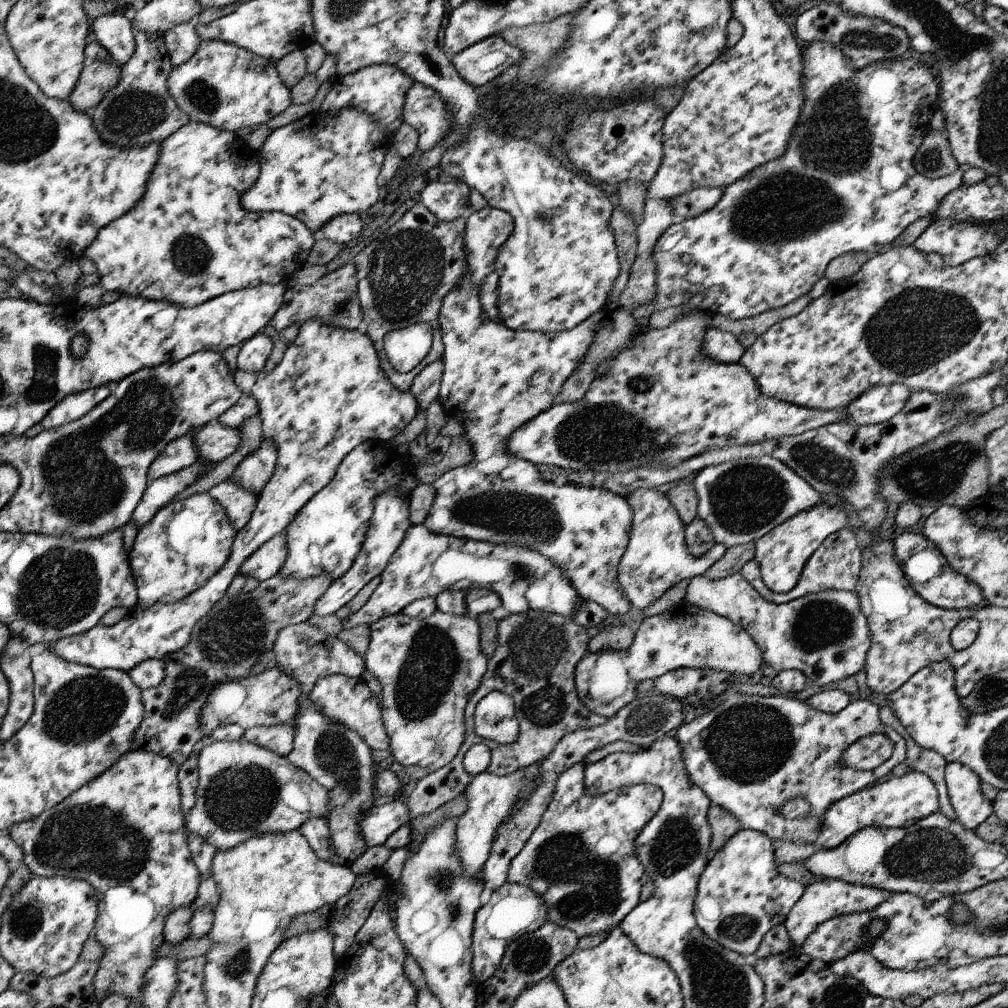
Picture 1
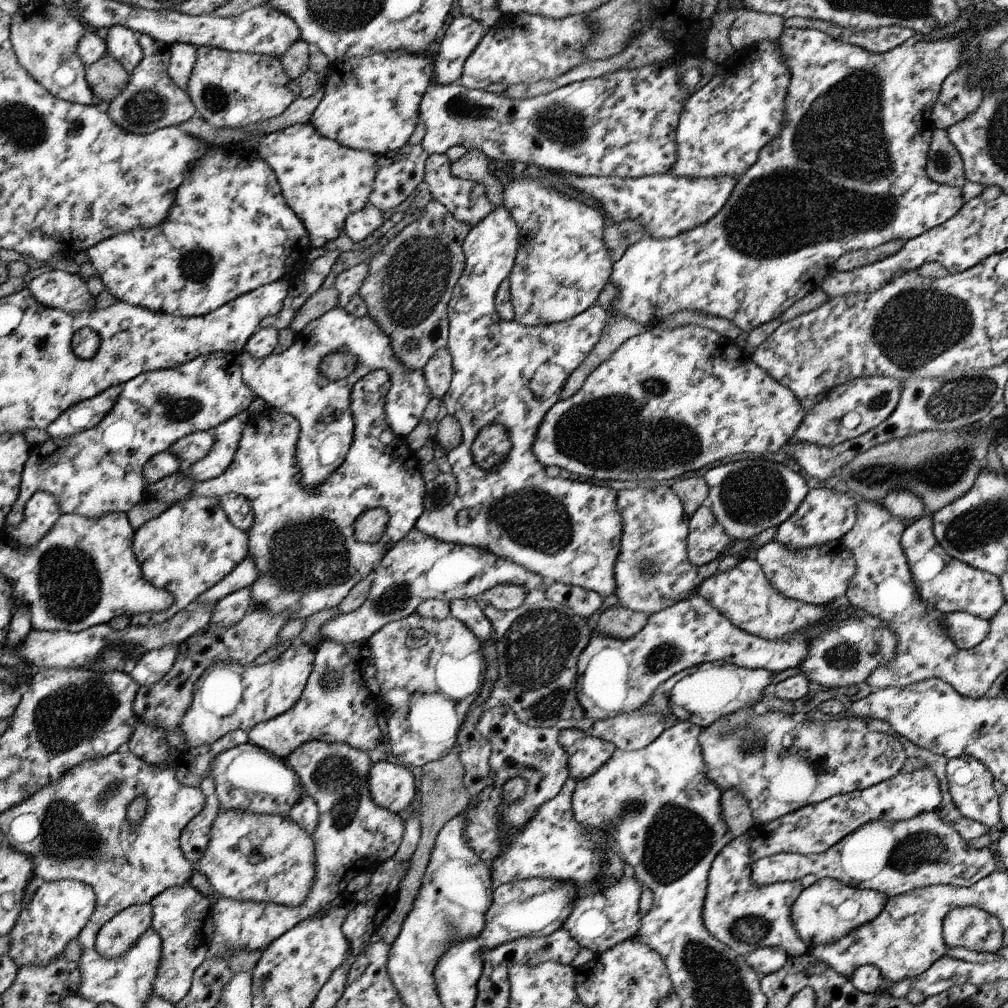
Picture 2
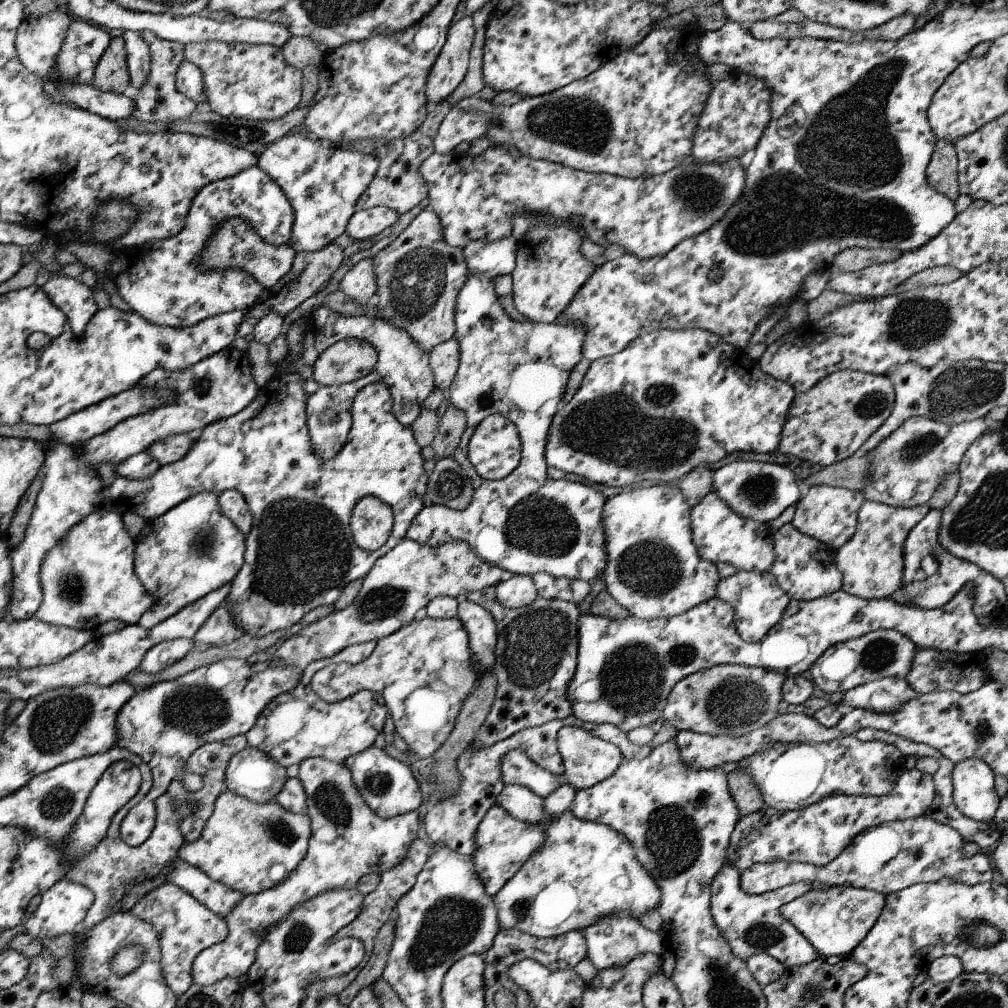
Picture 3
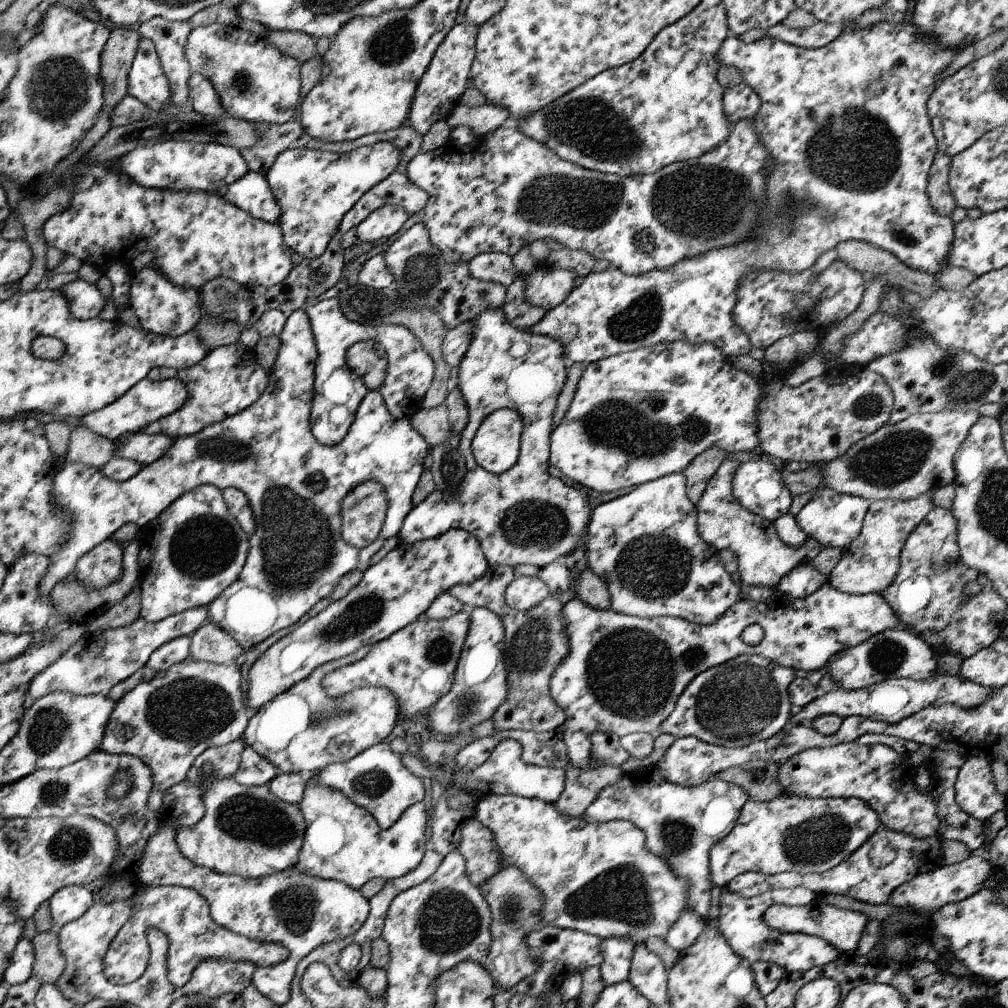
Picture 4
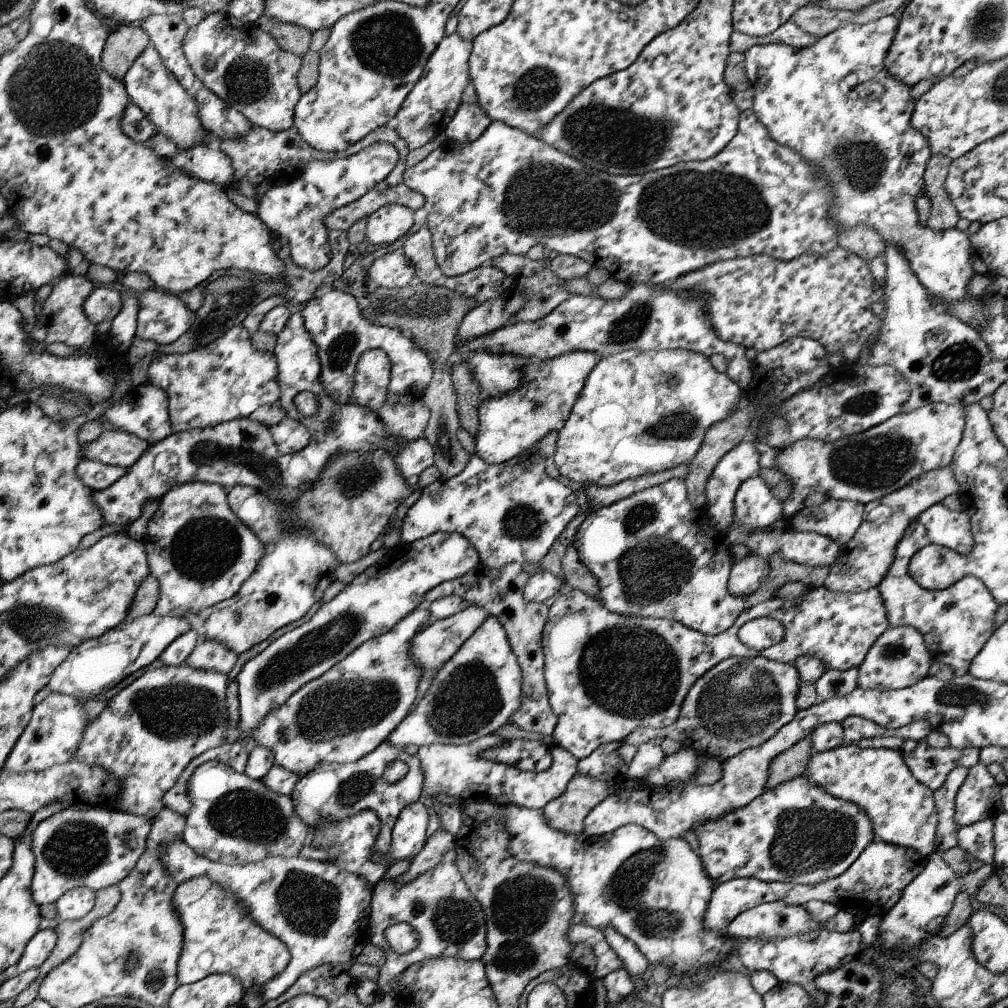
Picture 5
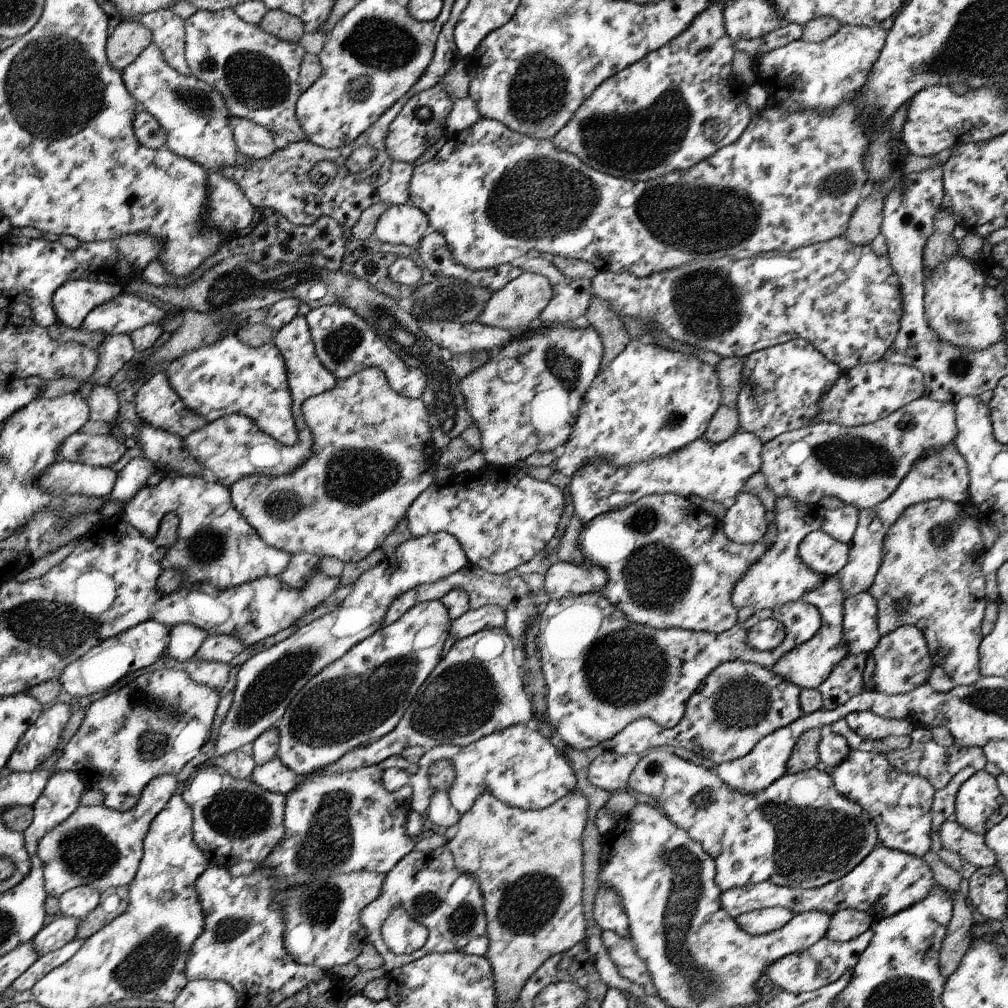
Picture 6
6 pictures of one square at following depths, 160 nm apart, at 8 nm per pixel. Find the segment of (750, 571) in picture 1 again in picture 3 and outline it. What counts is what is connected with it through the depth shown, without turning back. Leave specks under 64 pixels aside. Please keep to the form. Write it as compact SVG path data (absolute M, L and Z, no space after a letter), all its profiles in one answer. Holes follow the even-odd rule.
M791 522L773 533L775 561L770 574L791 599L809 601L839 591L842 588L842 573L835 565L836 549L800 532Z

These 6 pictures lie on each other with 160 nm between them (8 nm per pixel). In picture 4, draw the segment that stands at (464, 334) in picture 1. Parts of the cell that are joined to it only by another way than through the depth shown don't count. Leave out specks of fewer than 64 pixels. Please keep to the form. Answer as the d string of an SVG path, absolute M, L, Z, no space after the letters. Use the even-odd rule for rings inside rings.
M502 307L488 309L472 322L473 339L460 361L458 371L458 387L461 388L469 410L469 419L461 432L458 446L460 454L465 458L467 472L452 495L436 491L415 505L412 512L404 518L398 538L400 541L420 543L451 529L464 529L478 538L490 567L508 565L512 570L516 566L524 565L544 567L576 548L587 532L592 515L587 496L576 488L570 490L570 486L566 486L560 478L552 478L548 474L548 456L551 456L550 432L553 431L556 402L567 382L570 362L566 360L566 349L562 342L517 329L507 321ZM501 408L518 411L525 427L521 434L517 461L504 473L496 474L482 468L475 461L471 444L483 420L491 412Z

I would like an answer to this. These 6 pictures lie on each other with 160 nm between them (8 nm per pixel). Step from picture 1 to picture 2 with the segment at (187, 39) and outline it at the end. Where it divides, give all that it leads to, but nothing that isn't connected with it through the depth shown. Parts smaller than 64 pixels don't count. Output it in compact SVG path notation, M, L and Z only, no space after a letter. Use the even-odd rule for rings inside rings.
M178 42L170 48L170 75L184 91L190 83L192 71L195 70L198 48L186 42Z

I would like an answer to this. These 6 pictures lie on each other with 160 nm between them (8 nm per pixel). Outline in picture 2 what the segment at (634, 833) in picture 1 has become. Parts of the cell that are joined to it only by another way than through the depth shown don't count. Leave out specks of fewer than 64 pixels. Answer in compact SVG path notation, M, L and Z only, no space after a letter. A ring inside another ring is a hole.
M569 776L560 792L554 798L541 804L521 831L514 827L498 829L499 838L504 844L503 851L490 864L491 879L494 888L504 883L536 877L572 881L579 890L577 890L577 899L573 904L573 911L563 928L568 930L576 941L579 941L582 949L590 949L594 954L604 955L612 947L619 946L625 940L634 940L639 934L643 923L642 917L638 914L638 900L642 898L644 886L631 872L624 874L615 885L606 887L603 884L603 872L607 866L607 860L610 859L613 844L610 842L608 828L588 828L588 826L581 825L574 817L574 792L577 784L577 780Z

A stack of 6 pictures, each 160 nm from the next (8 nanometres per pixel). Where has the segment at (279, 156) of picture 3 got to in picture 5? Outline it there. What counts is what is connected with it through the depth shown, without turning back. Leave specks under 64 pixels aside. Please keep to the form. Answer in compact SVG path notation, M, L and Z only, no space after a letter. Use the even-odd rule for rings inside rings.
M374 142L368 148L334 160L310 160L291 180L270 188L260 201L257 216L275 236L288 239L290 256L298 266L318 271L331 262L331 241L324 218L334 210L362 198L380 184L398 164L398 150L388 142Z

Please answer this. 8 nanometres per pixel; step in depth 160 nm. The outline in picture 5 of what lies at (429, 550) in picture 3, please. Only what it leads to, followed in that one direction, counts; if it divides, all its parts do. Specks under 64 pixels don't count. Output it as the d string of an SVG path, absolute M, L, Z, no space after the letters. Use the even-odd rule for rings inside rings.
M438 531L412 543L400 542L390 547L381 559L373 566L353 578L344 589L331 601L326 600L308 622L298 625L292 631L280 636L264 651L260 652L244 664L236 682L238 682L238 723L237 729L242 740L252 736L272 711L283 706L296 691L306 683L330 671L337 662L344 660L368 639L374 639L391 630L396 623L411 614L416 607L425 605L422 600L434 587L467 574L481 564L475 545L460 533L445 533Z

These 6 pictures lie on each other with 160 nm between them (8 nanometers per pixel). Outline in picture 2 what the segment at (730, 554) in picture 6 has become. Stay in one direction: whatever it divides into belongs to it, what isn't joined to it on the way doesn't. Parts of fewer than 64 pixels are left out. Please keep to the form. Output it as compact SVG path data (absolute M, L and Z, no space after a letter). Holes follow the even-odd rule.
M638 487L621 490L618 492L618 508L623 519L622 550L615 564L617 588L614 601L618 604L639 613L651 615L698 595L703 582L717 573L718 559L696 566L687 556L688 516L685 514L682 501L670 487Z

